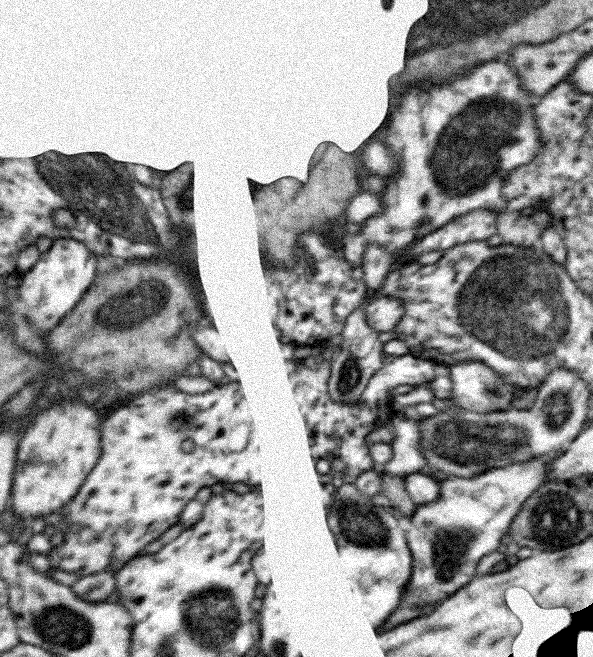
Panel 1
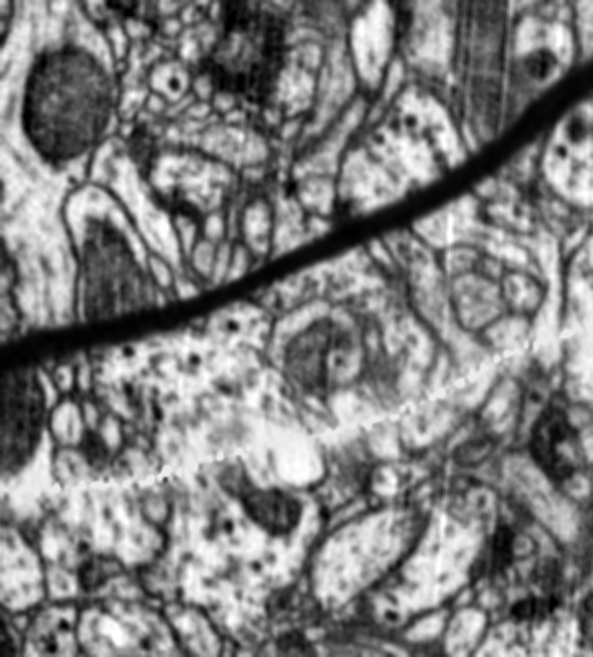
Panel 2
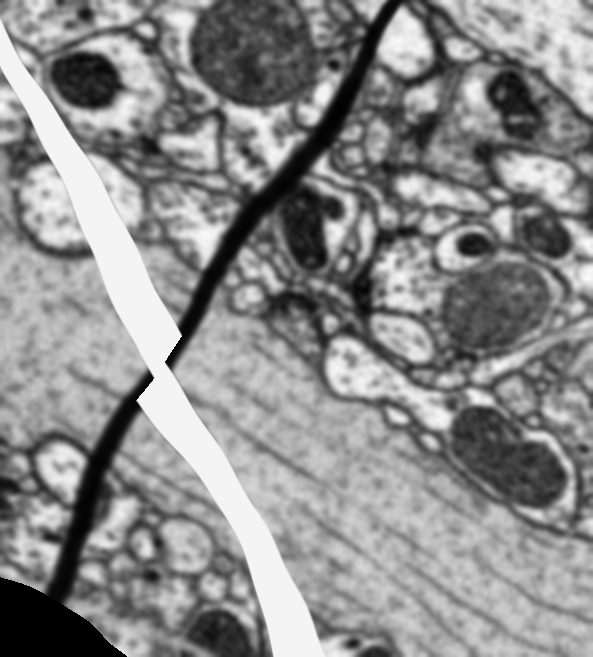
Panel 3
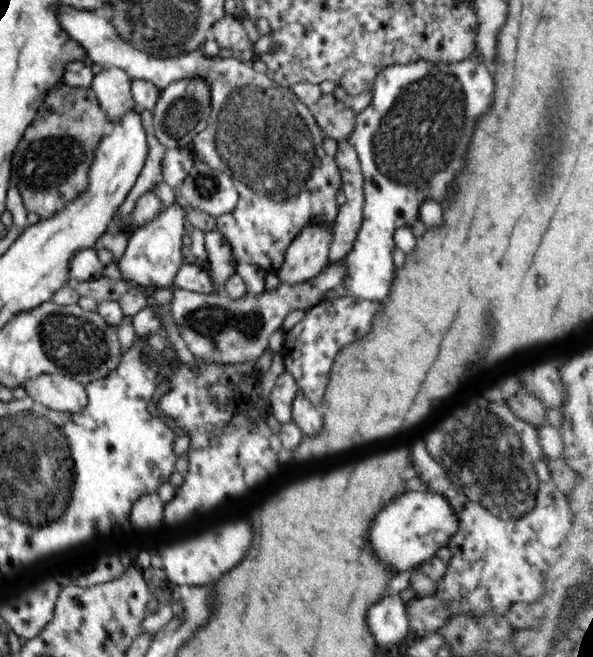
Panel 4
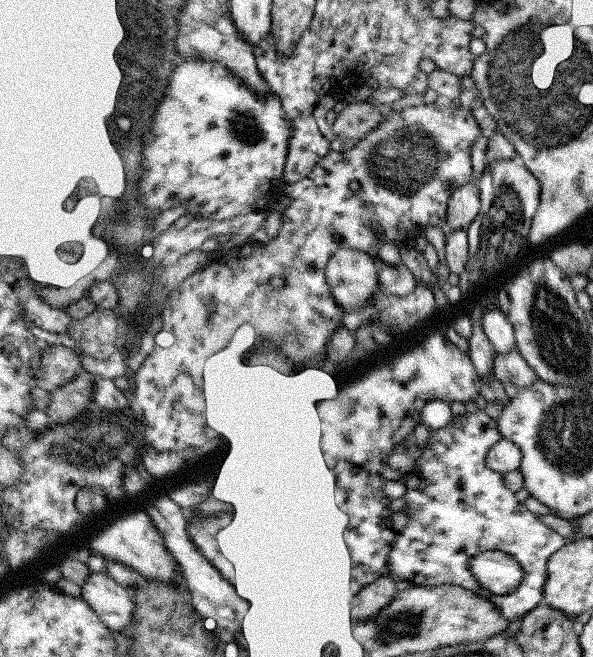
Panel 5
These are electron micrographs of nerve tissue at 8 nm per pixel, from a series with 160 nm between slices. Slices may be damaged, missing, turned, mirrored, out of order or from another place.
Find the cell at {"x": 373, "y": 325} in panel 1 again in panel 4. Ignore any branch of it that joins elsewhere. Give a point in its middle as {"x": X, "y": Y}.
{"x": 308, "y": 255}

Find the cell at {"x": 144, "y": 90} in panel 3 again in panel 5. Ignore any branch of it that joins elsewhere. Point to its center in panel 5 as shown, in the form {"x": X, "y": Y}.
{"x": 424, "y": 618}

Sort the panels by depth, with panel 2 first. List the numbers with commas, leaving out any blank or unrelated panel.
2, 5, 1, 4, 3

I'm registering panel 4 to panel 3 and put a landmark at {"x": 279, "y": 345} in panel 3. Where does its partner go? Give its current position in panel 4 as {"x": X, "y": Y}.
{"x": 337, "y": 352}

